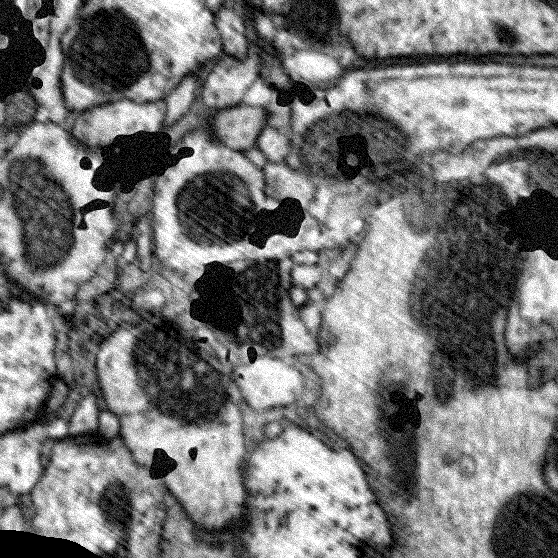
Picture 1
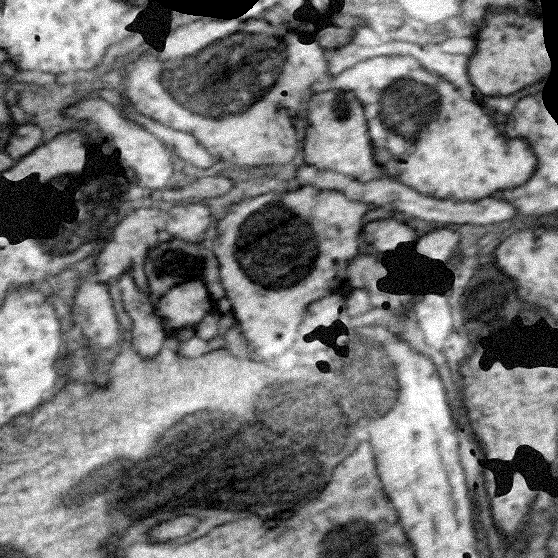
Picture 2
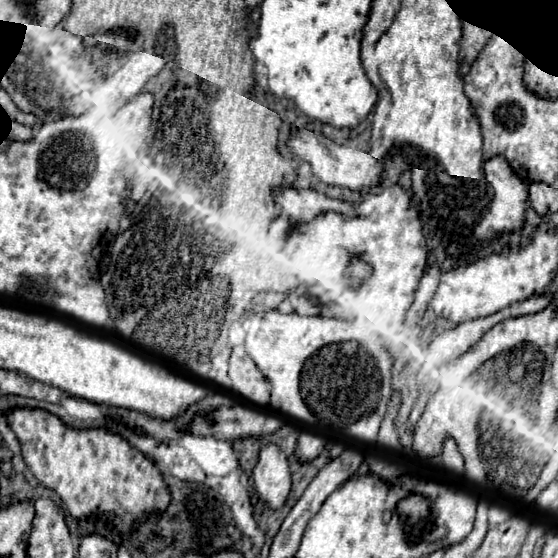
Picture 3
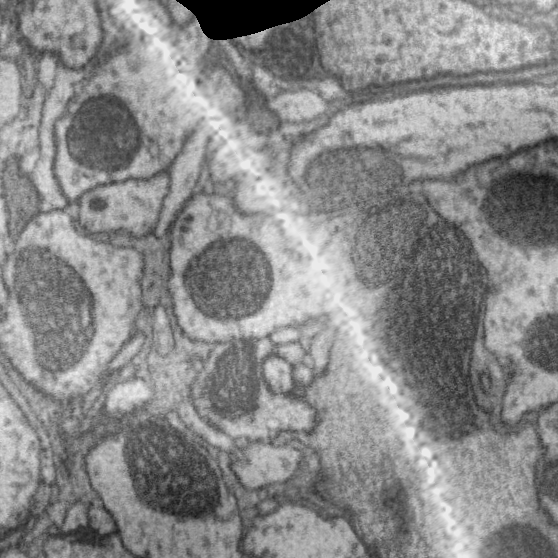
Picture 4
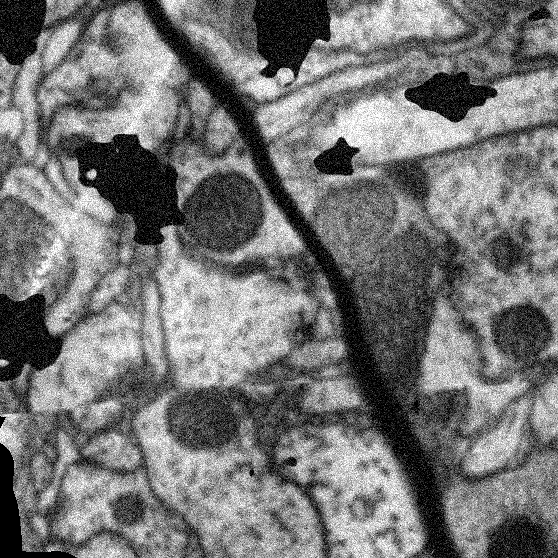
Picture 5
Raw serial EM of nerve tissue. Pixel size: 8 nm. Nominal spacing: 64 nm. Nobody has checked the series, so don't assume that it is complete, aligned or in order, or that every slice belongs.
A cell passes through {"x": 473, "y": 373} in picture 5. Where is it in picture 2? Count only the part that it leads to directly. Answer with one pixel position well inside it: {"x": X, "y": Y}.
{"x": 183, "y": 525}

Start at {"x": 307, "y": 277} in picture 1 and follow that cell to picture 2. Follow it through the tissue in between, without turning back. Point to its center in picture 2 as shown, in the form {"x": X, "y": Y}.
{"x": 207, "y": 327}

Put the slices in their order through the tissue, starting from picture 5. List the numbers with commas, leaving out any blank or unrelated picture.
5, 3, 2, 4, 1

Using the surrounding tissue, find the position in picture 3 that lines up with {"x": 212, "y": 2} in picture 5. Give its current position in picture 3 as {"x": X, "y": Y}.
{"x": 233, "y": 557}

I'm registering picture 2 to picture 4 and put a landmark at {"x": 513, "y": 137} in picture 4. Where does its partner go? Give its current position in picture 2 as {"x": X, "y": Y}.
{"x": 423, "y": 533}

